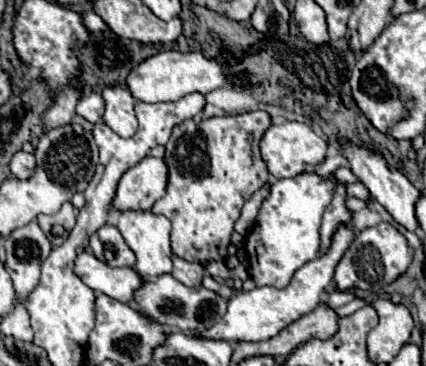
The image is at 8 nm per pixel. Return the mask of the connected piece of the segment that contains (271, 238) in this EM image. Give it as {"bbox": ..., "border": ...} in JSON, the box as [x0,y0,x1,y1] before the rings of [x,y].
{"bbox":[244,173,350,289],"border":[[[302,173],[292,179],[278,179],[272,183],[270,195],[264,199],[256,225],[244,243],[250,277],[258,287],[270,285],[284,289],[296,269],[328,249],[328,241],[336,227],[340,223],[350,223],[350,211],[344,207],[344,195],[344,185],[316,173]]]}

